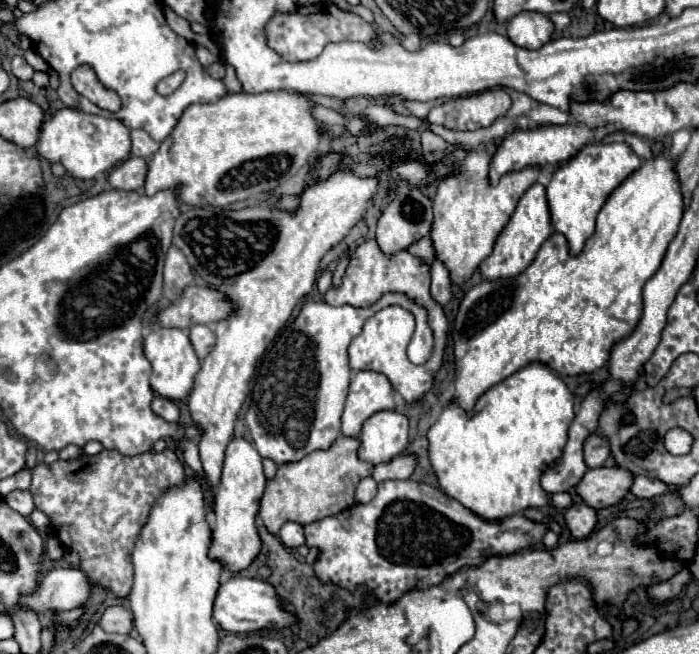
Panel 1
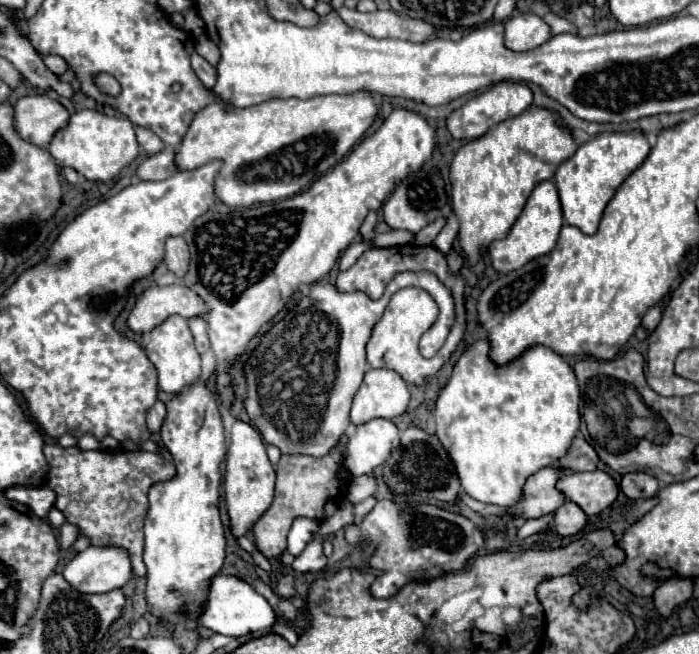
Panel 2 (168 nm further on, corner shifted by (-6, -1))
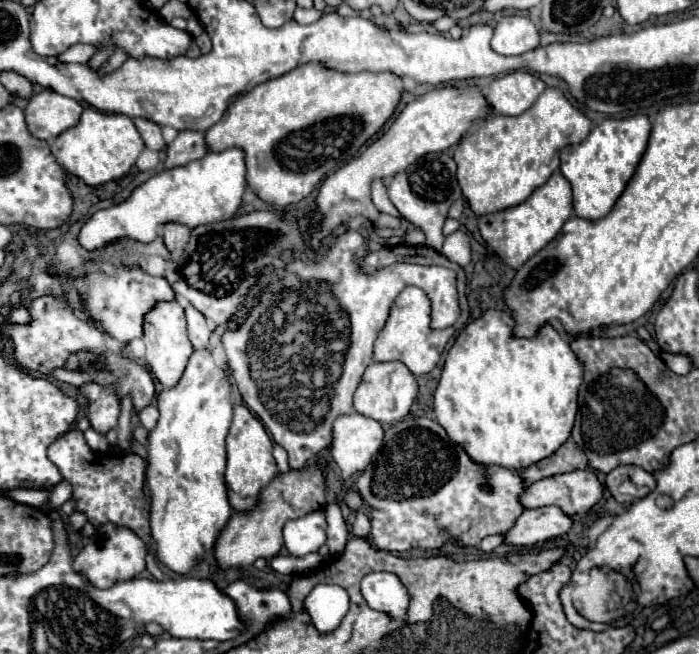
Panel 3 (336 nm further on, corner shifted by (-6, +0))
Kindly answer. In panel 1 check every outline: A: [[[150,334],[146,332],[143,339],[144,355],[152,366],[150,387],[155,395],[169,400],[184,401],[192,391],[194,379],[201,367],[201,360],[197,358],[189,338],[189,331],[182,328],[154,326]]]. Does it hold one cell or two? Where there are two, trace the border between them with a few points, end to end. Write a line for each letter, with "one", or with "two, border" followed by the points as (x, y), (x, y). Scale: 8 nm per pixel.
A: one

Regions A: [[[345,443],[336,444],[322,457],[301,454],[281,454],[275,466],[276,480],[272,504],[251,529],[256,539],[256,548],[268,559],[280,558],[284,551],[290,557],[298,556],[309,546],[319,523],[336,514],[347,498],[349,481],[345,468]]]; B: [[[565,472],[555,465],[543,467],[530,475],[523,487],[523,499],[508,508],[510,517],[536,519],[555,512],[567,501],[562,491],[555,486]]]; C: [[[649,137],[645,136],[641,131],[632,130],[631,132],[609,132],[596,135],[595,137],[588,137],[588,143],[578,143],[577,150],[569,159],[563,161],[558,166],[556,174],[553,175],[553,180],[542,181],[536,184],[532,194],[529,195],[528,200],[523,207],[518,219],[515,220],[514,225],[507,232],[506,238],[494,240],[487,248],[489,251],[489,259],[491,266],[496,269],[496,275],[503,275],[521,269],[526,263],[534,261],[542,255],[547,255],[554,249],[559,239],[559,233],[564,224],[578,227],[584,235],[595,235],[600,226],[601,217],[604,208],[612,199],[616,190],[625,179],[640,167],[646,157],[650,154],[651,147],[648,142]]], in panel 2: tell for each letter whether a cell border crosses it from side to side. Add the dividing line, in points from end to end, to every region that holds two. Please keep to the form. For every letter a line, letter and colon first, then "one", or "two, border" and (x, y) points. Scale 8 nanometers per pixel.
A: two, border (318, 523), (312, 518), (297, 518), (290, 525), (286, 535), (287, 549)
B: one
C: two, border (553, 179), (559, 198), (562, 218), (565, 223)

